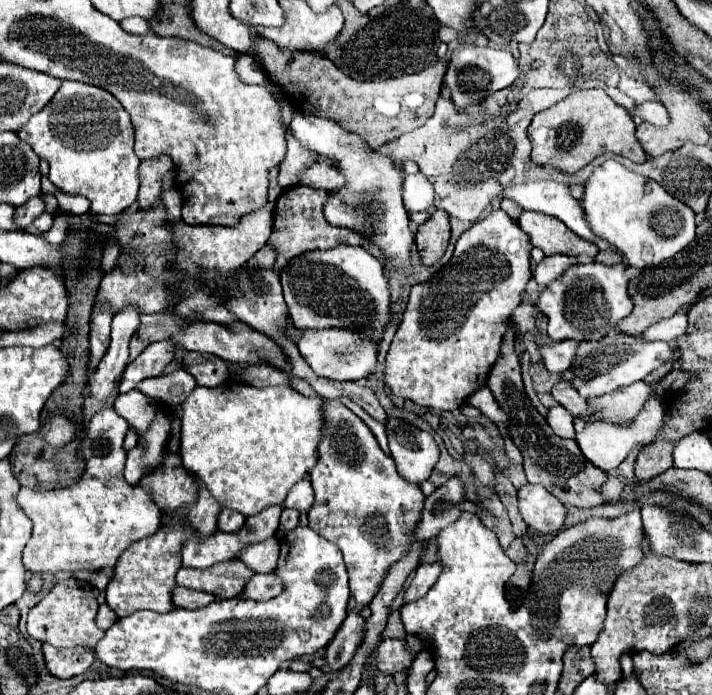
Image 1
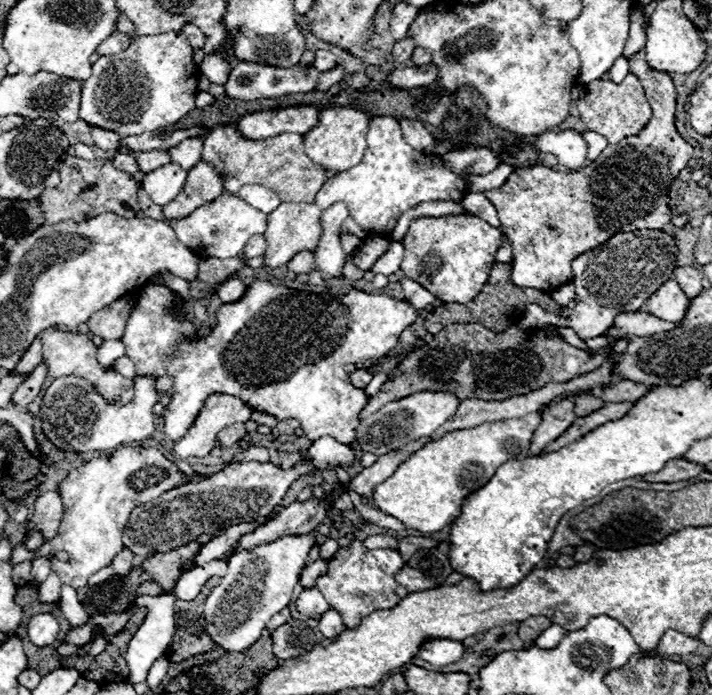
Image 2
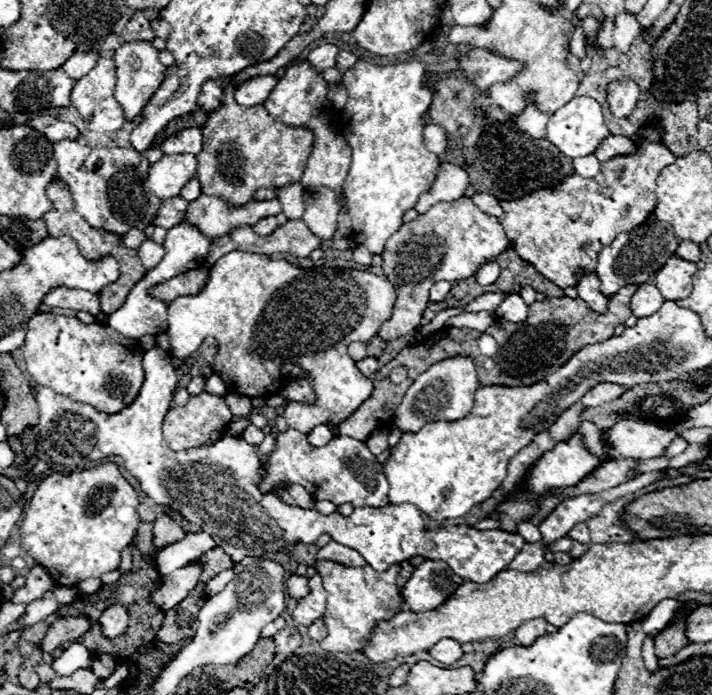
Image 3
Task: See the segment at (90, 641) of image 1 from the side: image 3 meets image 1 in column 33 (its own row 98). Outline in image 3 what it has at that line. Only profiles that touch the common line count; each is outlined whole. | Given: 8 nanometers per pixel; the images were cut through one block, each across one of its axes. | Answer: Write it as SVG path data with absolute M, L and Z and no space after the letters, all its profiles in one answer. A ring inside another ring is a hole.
M624 78L608 86L608 106L612 114L618 118L624 118L634 110L638 96L640 96L640 88L630 78Z

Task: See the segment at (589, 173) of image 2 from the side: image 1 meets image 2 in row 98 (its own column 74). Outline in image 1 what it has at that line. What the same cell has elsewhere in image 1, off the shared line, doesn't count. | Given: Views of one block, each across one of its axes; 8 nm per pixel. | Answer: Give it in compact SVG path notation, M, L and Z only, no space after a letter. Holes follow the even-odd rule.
M44 644L42 652L48 672L56 678L72 678L84 674L94 662L94 654L86 648L54 648Z

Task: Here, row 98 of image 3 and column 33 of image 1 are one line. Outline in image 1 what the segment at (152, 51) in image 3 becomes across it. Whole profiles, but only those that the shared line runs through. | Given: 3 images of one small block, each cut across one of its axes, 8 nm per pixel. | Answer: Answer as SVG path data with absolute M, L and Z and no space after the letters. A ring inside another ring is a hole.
M64 80L56 96L38 114L32 116L32 120L18 132L18 136L28 142L40 158L48 160L52 184L66 194L86 196L92 202L90 212L114 216L124 212L132 202L136 202L140 186L140 158L134 156L134 126L128 112L108 90L84 82Z

